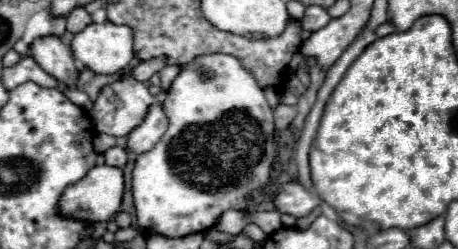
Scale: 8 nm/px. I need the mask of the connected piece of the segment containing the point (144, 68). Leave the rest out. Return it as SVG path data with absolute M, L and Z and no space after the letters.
M154 58L154 60L140 62L138 66L134 66L134 68L128 72L128 76L132 76L132 78L138 80L138 82L146 82L146 80L150 80L152 74L160 72L164 66L166 66L166 60L158 60L158 58Z

